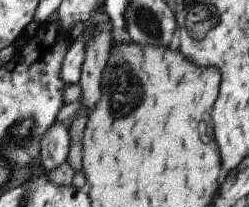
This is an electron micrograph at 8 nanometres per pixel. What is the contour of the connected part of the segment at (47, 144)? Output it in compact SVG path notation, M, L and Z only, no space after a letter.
M57 120L55 126L41 140L43 166L53 171L62 163L68 162L71 151L71 125Z

